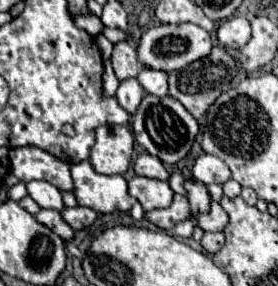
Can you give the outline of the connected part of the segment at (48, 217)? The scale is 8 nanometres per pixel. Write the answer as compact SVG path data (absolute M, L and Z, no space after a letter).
M41 210L35 218L37 218L41 224L47 224L47 228L51 228L55 234L59 234L65 242L73 238L71 226L61 218L61 214L59 214L57 210Z

